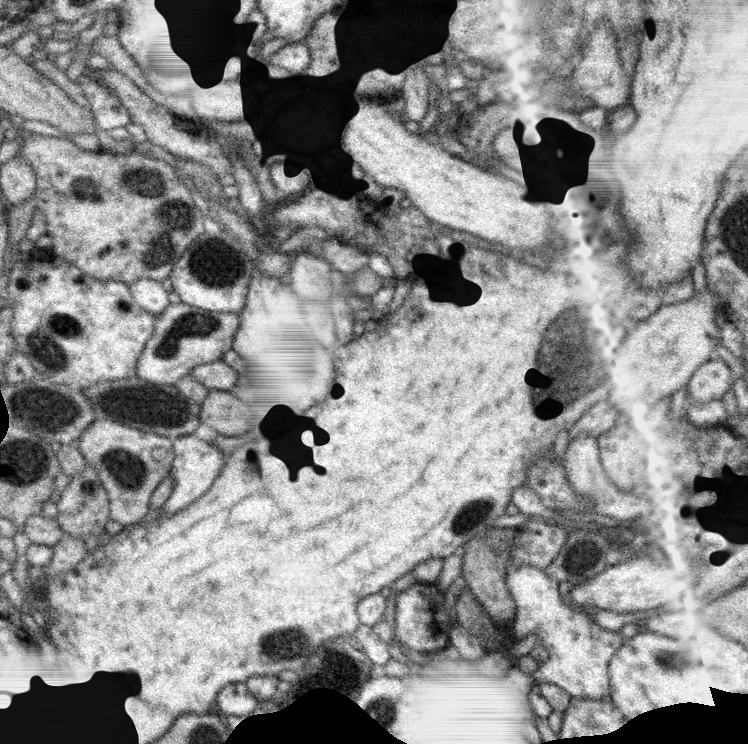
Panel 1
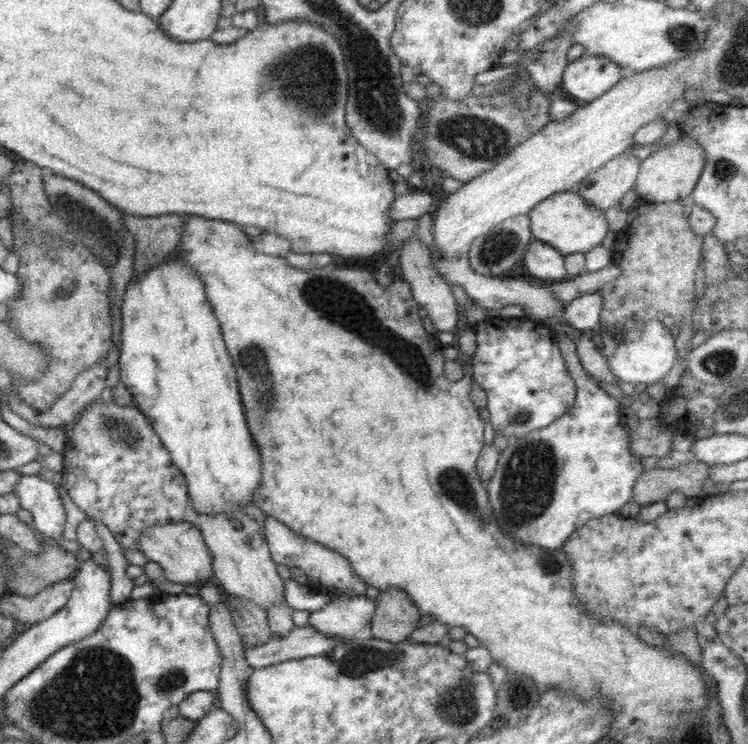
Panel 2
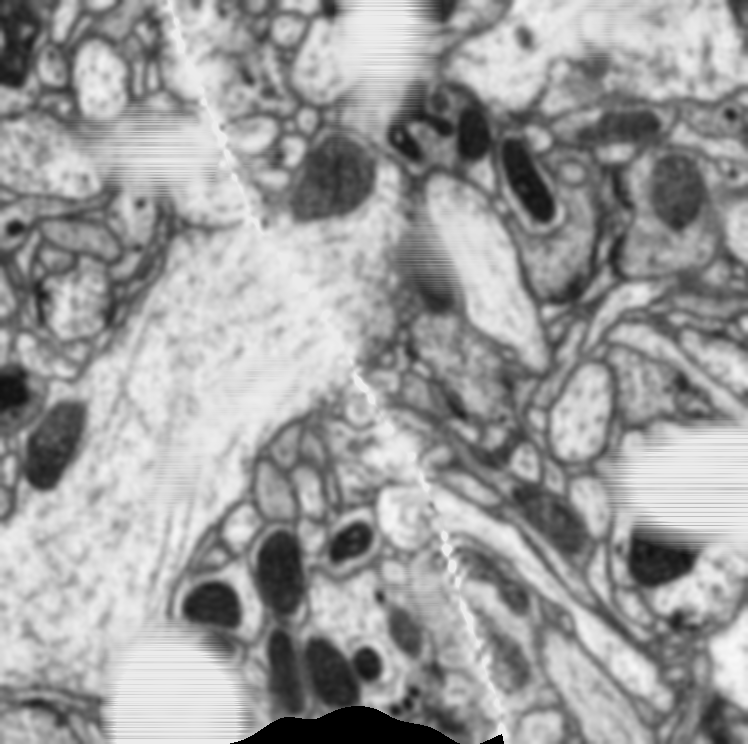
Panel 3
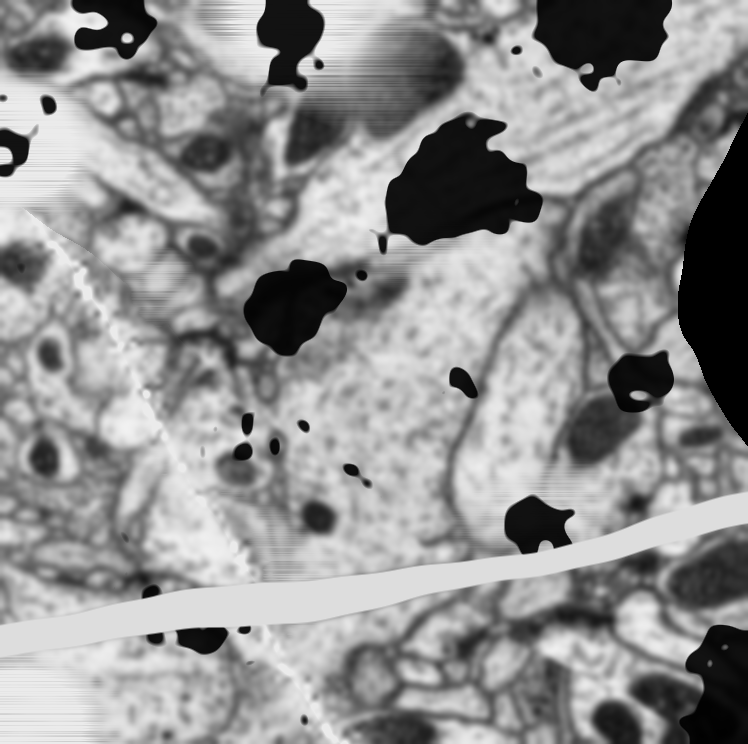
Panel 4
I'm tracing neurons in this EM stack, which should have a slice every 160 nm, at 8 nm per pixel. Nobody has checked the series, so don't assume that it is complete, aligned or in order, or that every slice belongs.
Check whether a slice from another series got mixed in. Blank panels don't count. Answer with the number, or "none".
none

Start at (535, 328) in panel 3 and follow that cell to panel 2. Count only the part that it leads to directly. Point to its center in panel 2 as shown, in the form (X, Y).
(742, 52)

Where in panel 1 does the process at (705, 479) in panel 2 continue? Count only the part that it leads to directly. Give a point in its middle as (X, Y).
(225, 414)

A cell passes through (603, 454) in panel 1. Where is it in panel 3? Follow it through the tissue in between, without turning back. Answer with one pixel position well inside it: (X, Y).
(252, 136)

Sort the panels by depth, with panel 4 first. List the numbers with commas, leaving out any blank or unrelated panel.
4, 2, 1, 3

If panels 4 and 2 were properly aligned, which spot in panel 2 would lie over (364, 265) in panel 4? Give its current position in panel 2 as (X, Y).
(345, 266)

